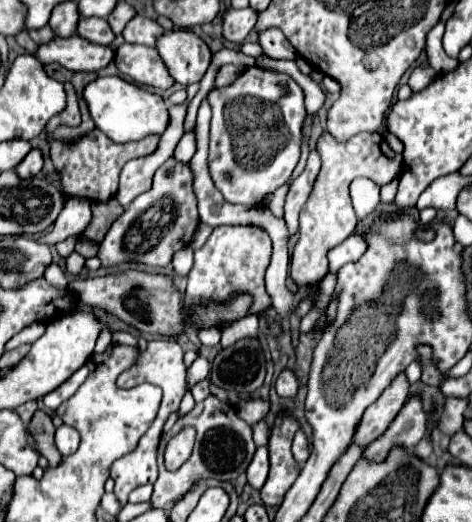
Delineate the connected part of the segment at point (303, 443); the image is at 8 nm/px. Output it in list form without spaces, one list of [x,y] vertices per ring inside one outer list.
[[[299,429],[295,433],[295,439],[293,439],[293,457],[297,459],[299,465],[303,465],[307,461],[307,457],[309,457],[309,439],[307,439],[303,429]]]

